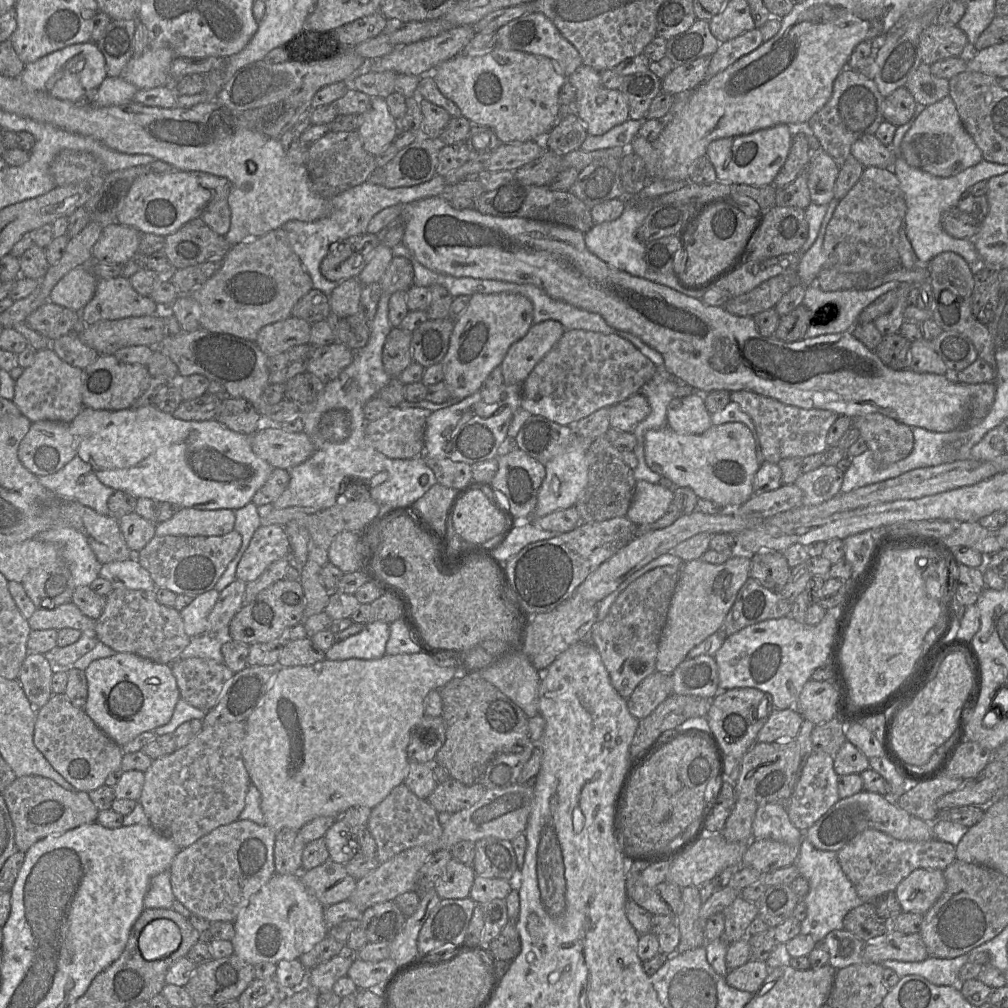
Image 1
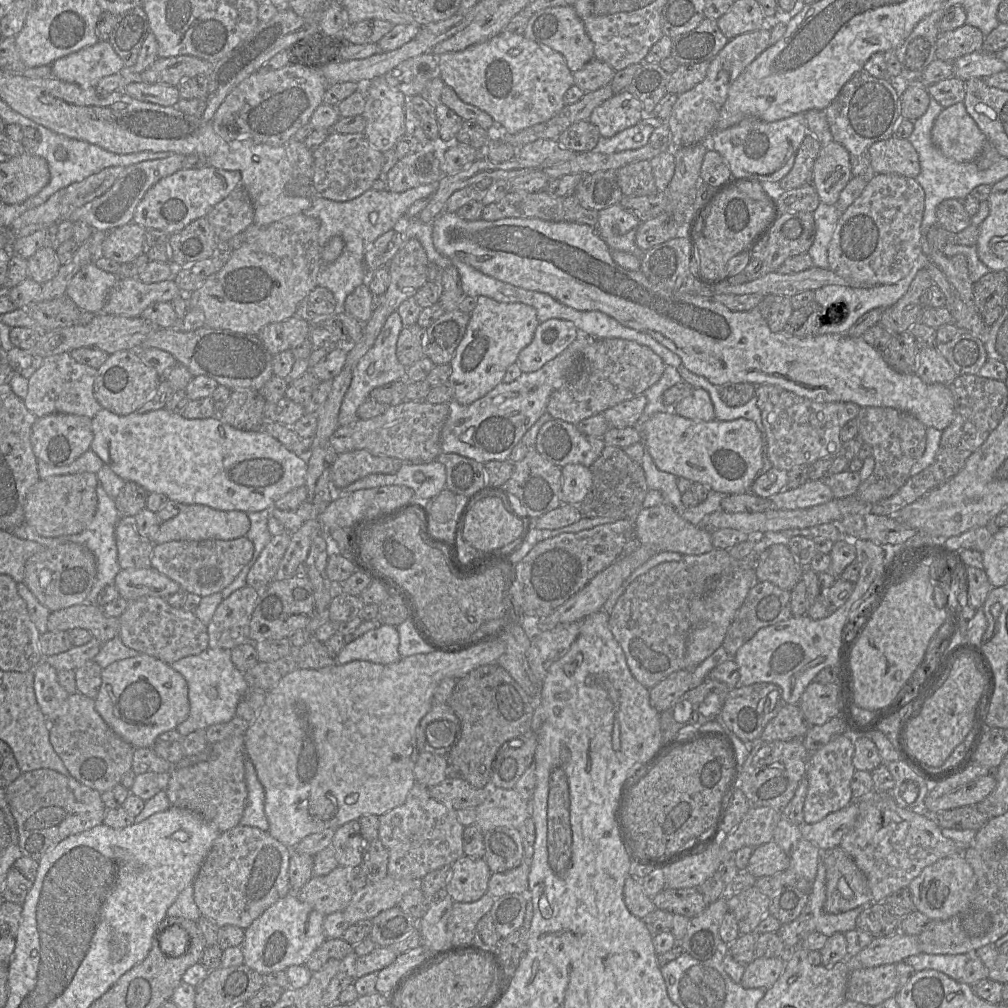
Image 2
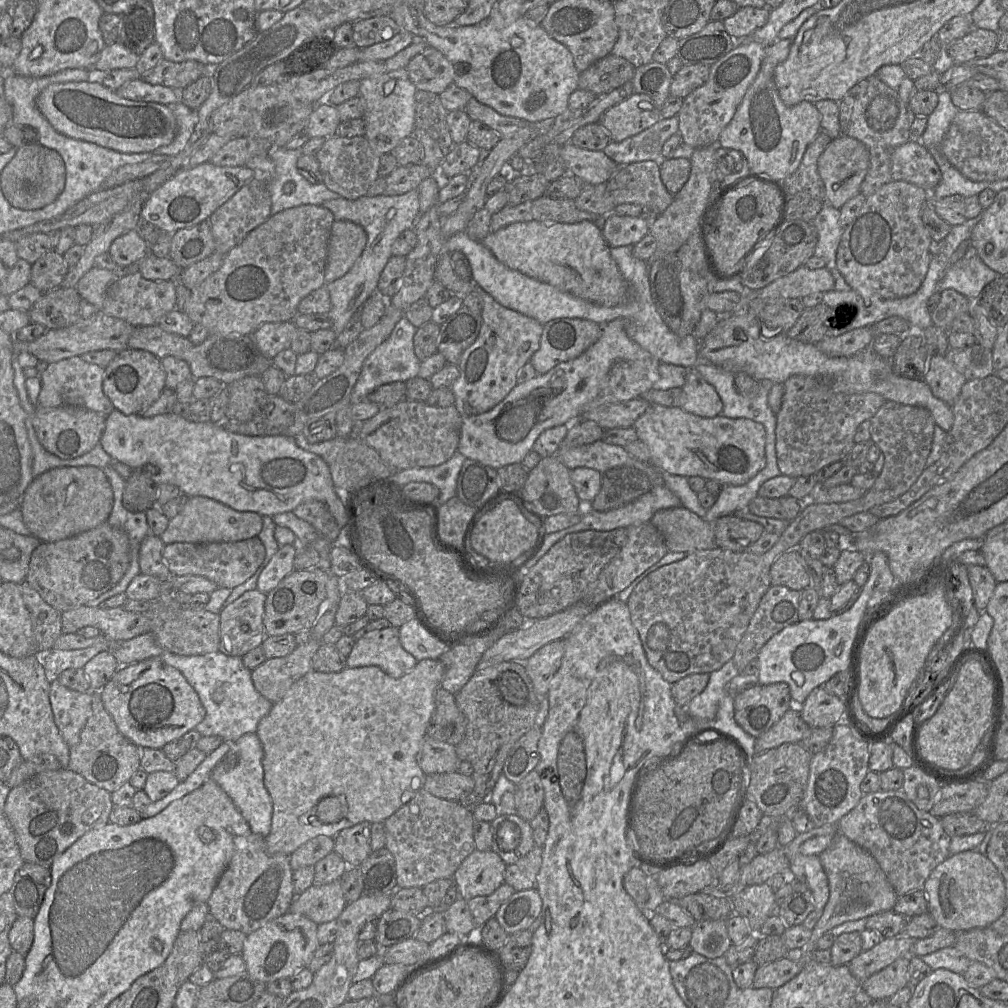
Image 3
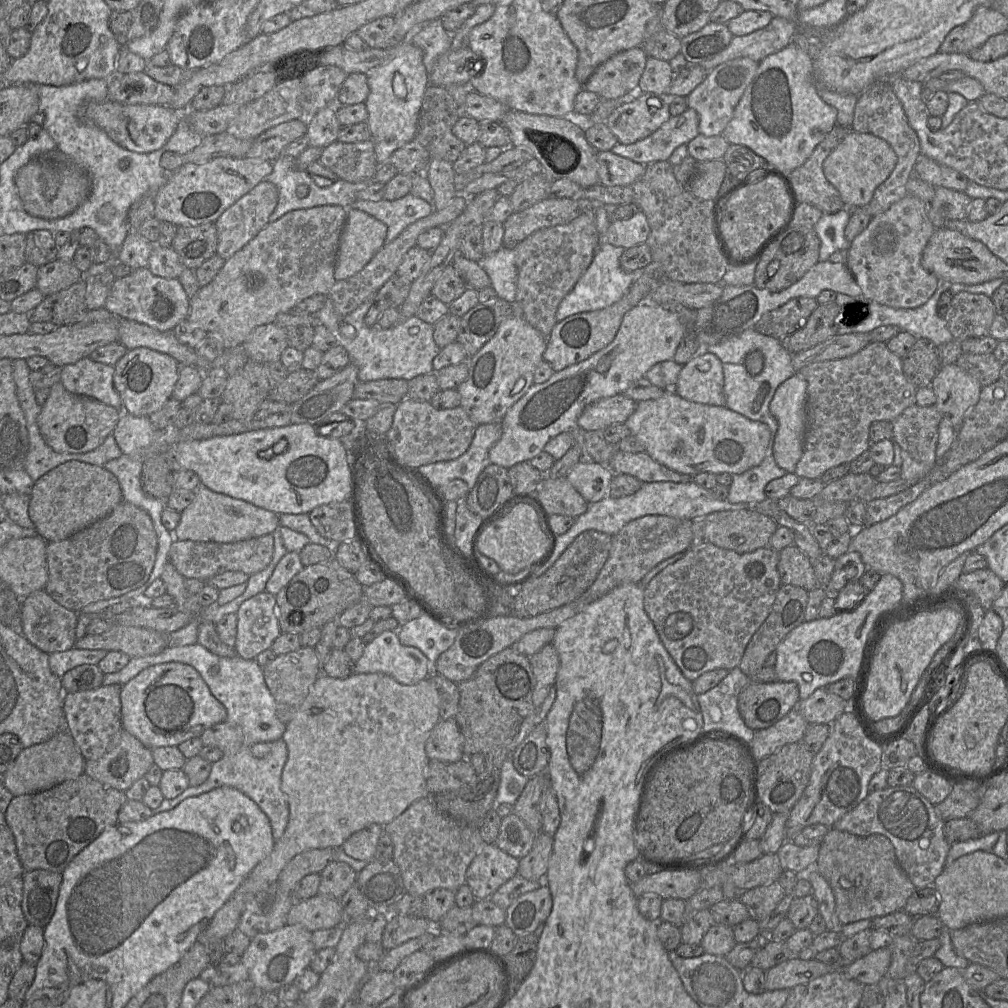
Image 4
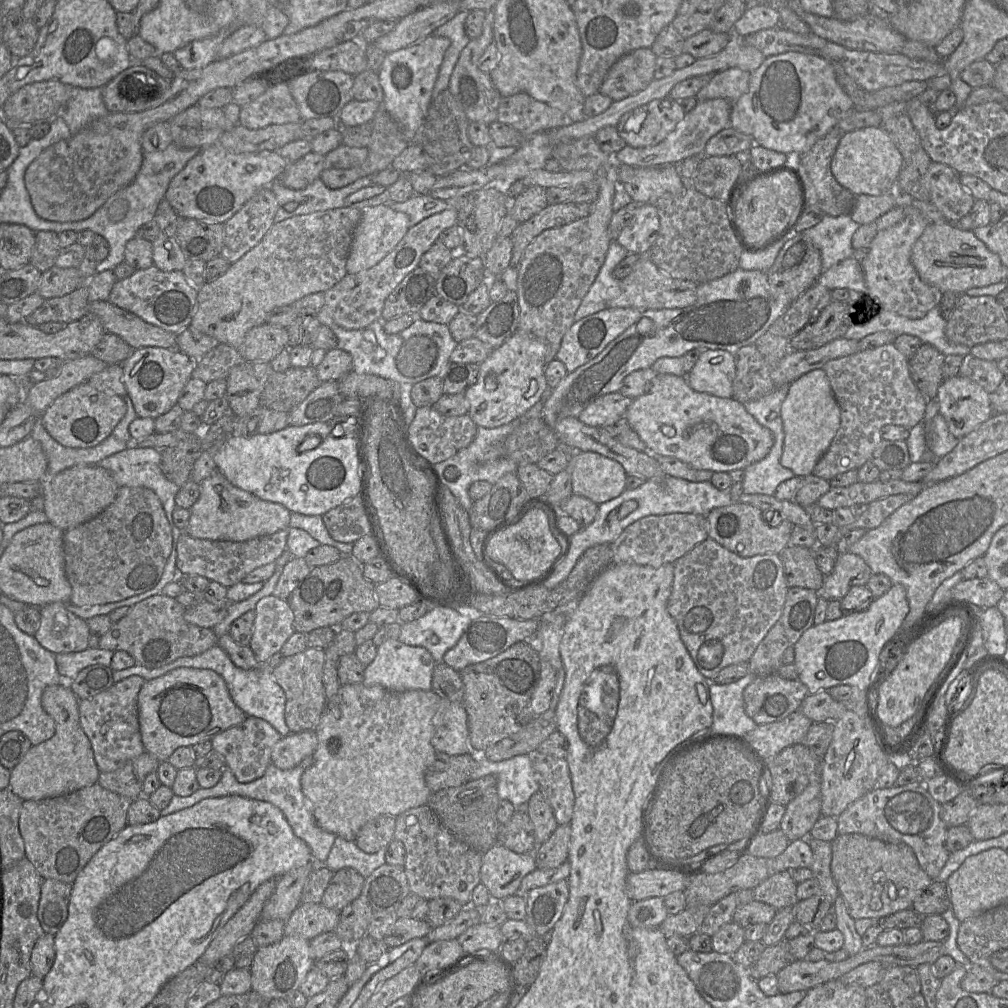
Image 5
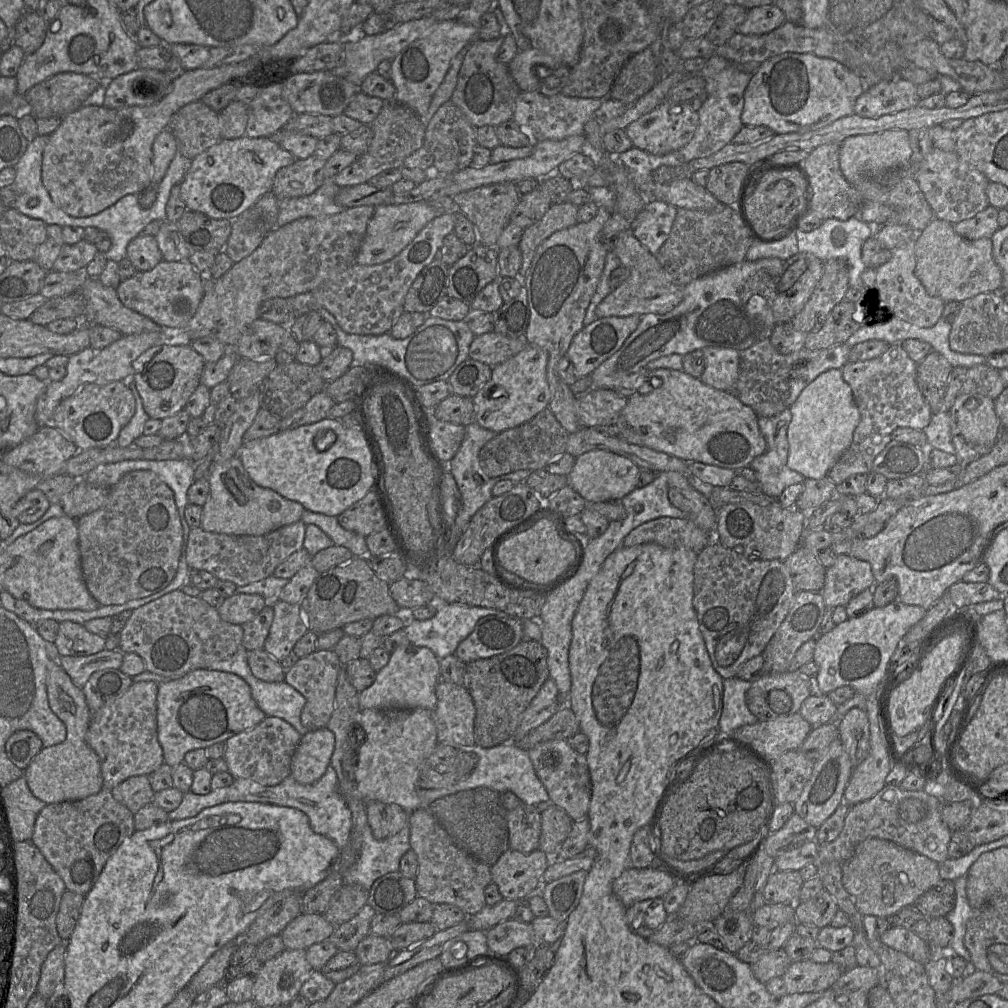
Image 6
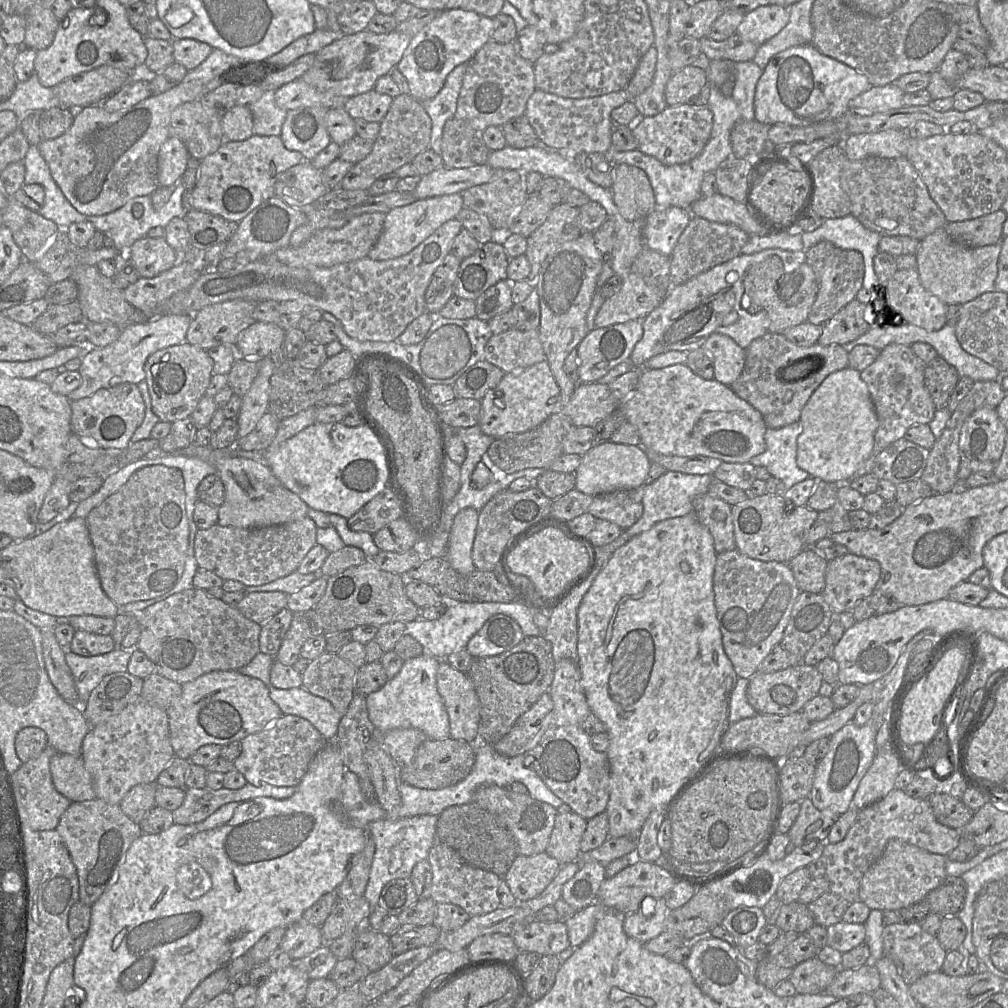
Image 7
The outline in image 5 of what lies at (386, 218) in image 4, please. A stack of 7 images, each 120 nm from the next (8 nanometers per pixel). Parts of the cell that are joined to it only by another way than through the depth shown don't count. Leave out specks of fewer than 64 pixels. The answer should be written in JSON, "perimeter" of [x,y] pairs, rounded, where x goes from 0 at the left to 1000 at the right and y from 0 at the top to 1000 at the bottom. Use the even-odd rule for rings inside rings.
{"perimeter":[[[410,192],[403,199],[386,199],[384,203],[392,209],[404,212],[407,225],[445,205],[443,198],[431,196],[425,192]]]}

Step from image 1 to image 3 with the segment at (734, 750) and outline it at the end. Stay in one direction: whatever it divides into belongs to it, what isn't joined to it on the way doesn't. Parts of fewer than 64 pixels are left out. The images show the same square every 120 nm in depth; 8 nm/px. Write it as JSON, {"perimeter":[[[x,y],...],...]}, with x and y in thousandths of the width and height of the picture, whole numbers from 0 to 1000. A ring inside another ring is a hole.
{"perimeter":[[[779,677],[751,679],[728,691],[728,712],[733,720],[752,731],[784,703],[784,683]]]}

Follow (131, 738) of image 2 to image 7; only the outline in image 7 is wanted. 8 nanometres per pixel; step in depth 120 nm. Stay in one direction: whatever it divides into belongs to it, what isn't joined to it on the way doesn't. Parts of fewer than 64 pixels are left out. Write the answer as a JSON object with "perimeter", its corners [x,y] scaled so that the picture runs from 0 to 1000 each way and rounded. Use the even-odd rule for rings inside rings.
{"perimeter":[[[213,665],[182,678],[180,689],[164,705],[174,751],[181,753],[188,753],[202,739],[239,735],[281,709],[259,675],[235,665]]]}

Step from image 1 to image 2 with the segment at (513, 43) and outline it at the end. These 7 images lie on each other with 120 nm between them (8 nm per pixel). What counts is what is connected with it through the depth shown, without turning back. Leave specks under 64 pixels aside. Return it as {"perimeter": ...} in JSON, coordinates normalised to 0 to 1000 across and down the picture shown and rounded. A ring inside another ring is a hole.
{"perimeter":[[[553,6],[536,10],[525,19],[519,35],[557,53],[566,71],[571,71],[589,59],[589,44],[569,6]]]}

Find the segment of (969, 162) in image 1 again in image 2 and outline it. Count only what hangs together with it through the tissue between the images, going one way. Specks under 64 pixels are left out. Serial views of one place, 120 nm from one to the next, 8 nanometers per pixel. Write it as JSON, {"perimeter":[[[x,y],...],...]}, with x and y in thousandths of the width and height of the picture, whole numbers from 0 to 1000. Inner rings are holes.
{"perimeter":[[[954,101],[936,107],[925,126],[924,137],[937,155],[949,161],[966,160],[979,140]]]}

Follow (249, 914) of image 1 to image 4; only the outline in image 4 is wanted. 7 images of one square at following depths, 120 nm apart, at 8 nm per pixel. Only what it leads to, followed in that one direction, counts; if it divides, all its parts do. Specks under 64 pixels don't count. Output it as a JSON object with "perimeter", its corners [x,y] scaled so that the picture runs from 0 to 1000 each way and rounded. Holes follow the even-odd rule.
{"perimeter":[[[286,918],[249,932],[248,937],[239,948],[247,971],[262,984],[275,984],[279,979],[290,976],[307,957],[313,941],[310,935],[310,925],[298,919]]]}

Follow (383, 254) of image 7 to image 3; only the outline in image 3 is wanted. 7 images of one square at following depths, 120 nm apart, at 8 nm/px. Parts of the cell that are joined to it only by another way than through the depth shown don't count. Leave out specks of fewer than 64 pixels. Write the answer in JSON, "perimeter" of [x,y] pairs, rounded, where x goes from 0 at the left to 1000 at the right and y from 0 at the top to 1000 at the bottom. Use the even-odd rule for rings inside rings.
{"perimeter":[[[346,218],[331,219],[325,240],[322,280],[341,274],[358,254],[364,240],[361,226]]]}

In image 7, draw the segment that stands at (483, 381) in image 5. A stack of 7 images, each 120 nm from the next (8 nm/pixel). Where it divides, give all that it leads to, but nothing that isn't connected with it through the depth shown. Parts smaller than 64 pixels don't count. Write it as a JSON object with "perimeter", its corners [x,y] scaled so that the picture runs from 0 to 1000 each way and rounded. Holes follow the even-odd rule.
{"perimeter":[[[538,358],[522,366],[502,370],[496,380],[477,396],[477,428],[489,435],[502,431],[519,430],[538,421],[558,402],[556,385],[546,367],[544,358]]]}

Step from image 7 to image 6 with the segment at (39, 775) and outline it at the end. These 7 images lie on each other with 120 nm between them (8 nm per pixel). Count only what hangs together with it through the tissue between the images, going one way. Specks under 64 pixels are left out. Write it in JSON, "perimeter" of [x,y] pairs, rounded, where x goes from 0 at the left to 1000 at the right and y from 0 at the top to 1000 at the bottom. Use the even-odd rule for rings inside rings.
{"perimeter":[[[24,768],[4,781],[1,791],[15,836],[31,833],[37,810],[47,798],[33,789]]]}

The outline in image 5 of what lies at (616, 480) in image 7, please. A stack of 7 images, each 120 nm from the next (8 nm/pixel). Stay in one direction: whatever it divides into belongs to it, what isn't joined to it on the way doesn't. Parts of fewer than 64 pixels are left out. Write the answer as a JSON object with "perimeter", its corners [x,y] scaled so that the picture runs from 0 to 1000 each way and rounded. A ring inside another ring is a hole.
{"perimeter":[[[570,447],[562,465],[566,471],[568,490],[591,500],[609,495],[621,485],[618,462],[593,449]]]}

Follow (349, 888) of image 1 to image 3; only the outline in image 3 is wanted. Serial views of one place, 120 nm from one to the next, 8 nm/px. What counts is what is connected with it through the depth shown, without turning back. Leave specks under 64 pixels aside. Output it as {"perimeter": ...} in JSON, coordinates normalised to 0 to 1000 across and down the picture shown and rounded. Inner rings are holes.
{"perimeter":[[[337,872],[325,877],[309,878],[292,891],[287,904],[319,917],[335,912],[343,898]]]}

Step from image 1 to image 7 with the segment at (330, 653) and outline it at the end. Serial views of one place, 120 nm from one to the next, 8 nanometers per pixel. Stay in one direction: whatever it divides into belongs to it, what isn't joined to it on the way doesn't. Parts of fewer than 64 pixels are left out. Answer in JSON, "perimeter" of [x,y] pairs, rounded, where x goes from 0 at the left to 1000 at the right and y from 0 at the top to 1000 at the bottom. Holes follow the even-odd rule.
{"perimeter":[[[422,648],[416,652],[401,656],[398,665],[385,674],[376,685],[363,690],[363,700],[368,716],[377,727],[393,722],[414,722],[419,724],[425,733],[444,732],[446,728],[445,710],[439,693],[434,684],[434,665],[437,654]]]}

